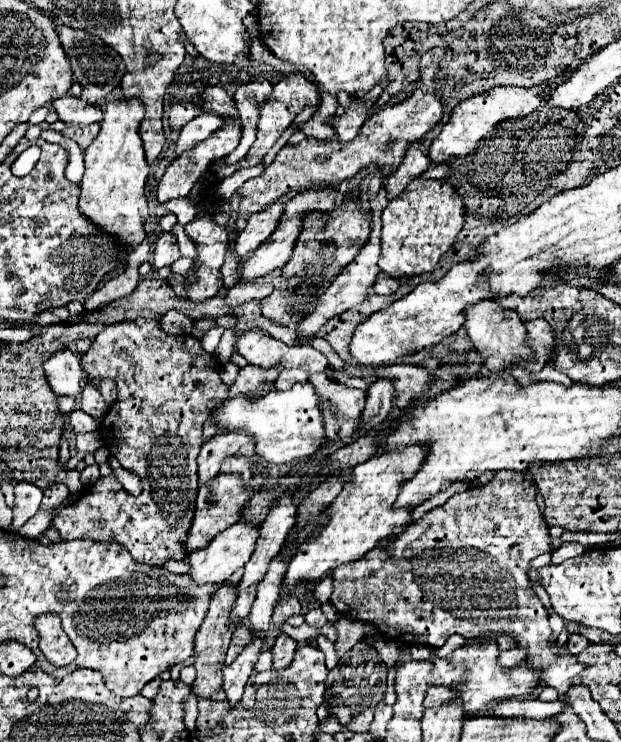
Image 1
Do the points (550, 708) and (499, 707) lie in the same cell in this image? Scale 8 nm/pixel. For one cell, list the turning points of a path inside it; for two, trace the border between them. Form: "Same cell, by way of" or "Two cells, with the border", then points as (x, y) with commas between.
Same cell, by way of (524, 707)

